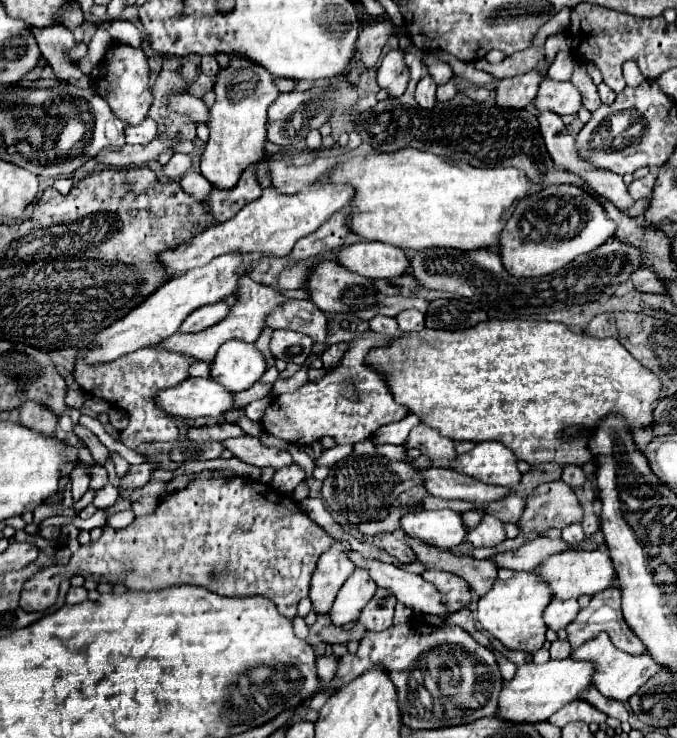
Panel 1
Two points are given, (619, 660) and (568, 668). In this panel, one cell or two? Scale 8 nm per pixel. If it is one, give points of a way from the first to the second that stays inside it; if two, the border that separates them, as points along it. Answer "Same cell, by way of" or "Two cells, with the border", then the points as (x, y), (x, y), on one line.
Two cells, with the border (571, 656), (574, 659), (593, 661), (597, 665), (596, 674), (593, 678), (594, 687)

